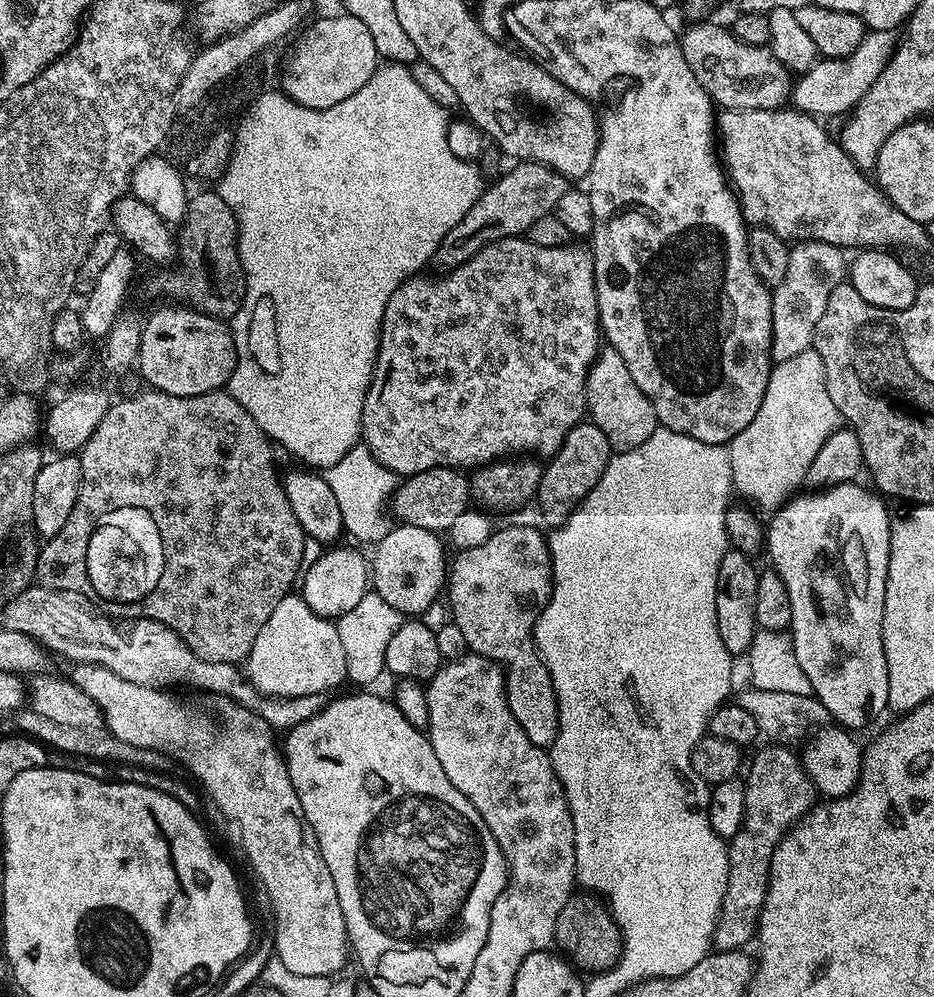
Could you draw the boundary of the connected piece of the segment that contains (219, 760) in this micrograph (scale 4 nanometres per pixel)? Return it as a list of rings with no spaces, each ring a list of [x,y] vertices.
[[[73,663],[71,668],[72,683],[94,701],[103,727],[114,734],[114,738],[130,742],[130,746],[158,750],[179,763],[181,760],[200,779],[199,787],[208,791],[209,798],[220,807],[221,814],[244,831],[244,852],[261,886],[268,891],[268,900],[276,915],[274,954],[282,960],[283,965],[300,975],[332,978],[343,973],[344,963],[350,960],[346,918],[342,918],[342,905],[338,903],[338,890],[334,890],[334,878],[330,878],[330,870],[316,846],[316,835],[306,822],[294,782],[290,782],[288,763],[284,761],[281,745],[272,737],[275,736],[273,728],[258,714],[246,710],[241,704],[233,704],[227,698],[215,701],[216,712],[220,715],[220,725],[216,728],[210,717],[199,716],[194,709],[179,704],[157,687],[126,682],[126,678],[118,678],[114,670],[106,670],[106,666],[97,664]]]

